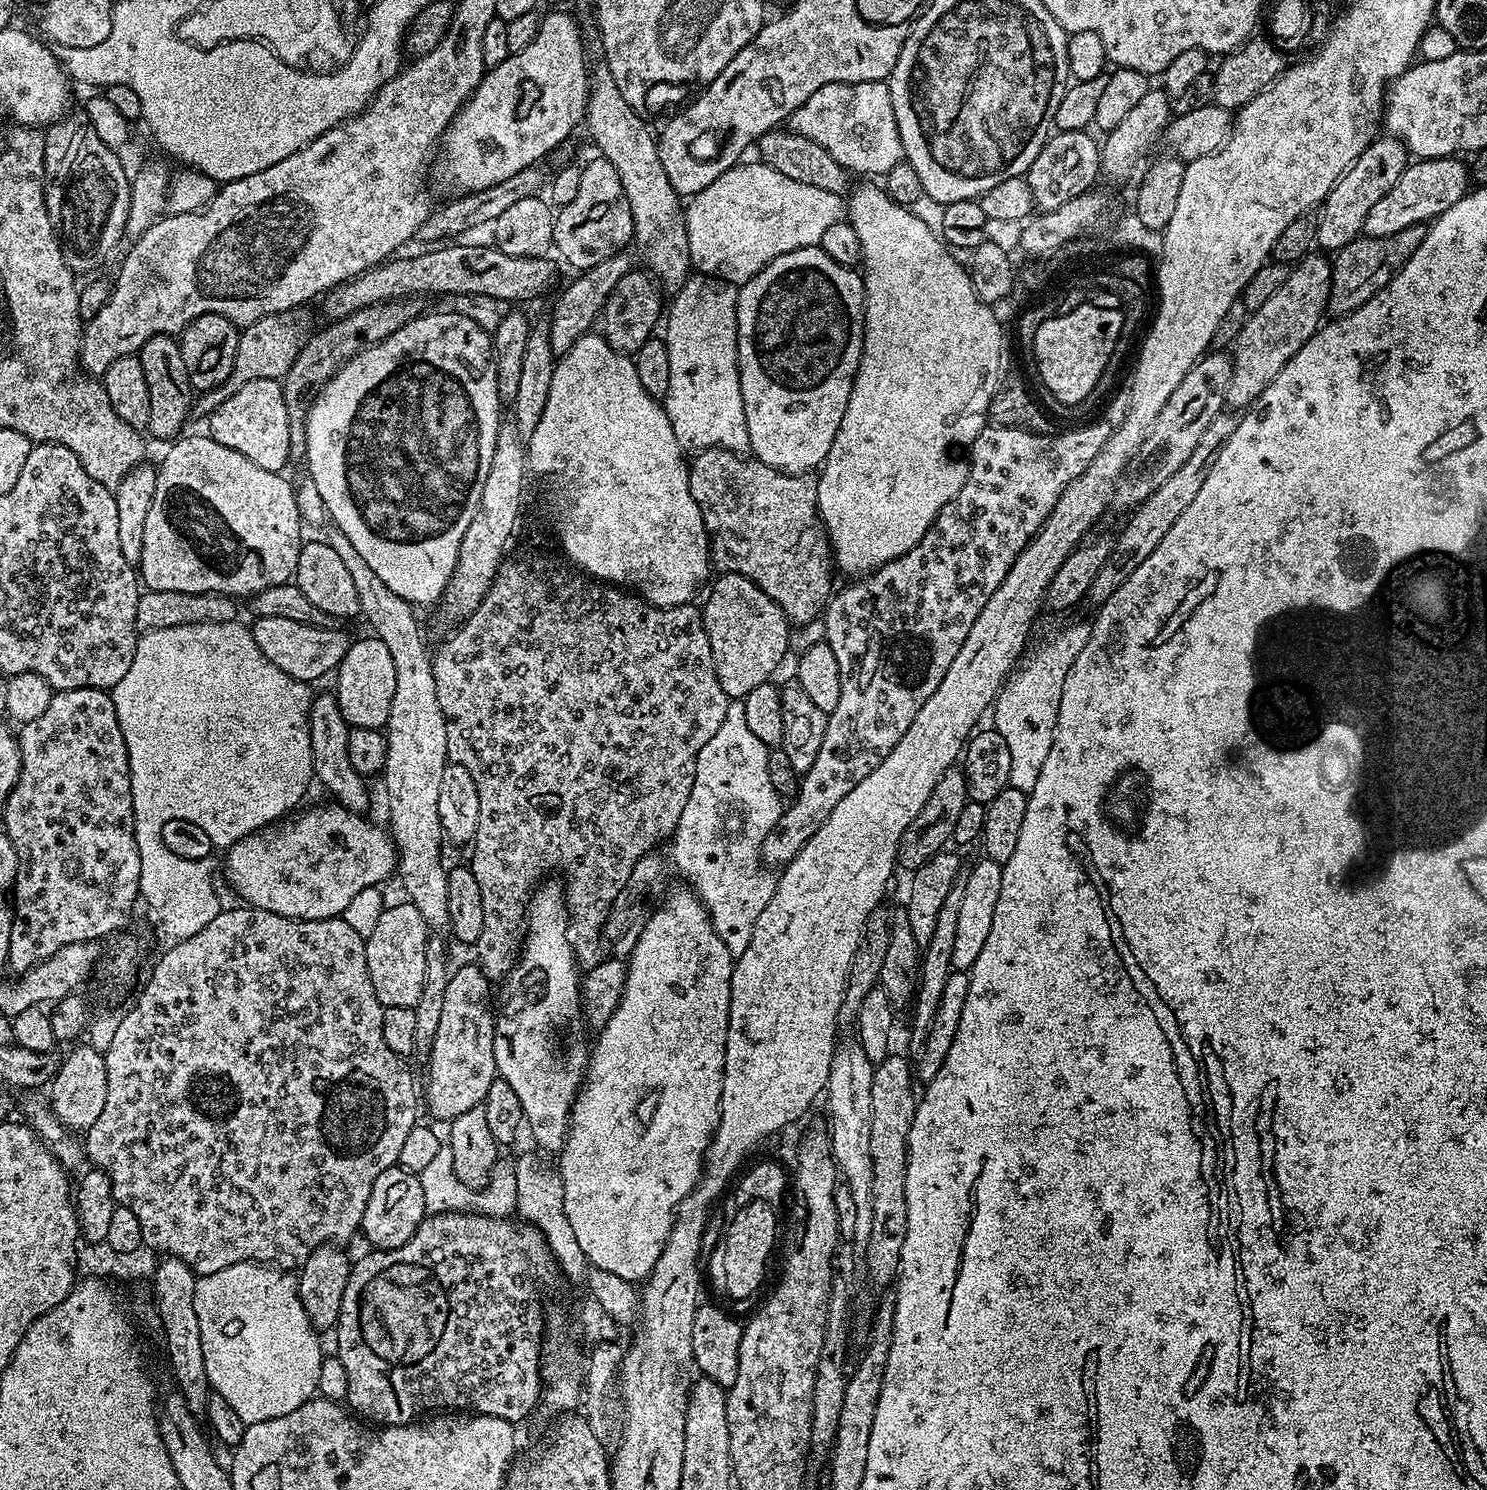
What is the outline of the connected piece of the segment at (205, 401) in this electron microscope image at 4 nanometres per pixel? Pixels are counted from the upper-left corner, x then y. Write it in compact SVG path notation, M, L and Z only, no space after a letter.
M304 310L263 316L253 324L247 325L238 338L238 354L234 354L234 370L230 370L230 378L226 378L224 384L219 384L218 387L203 393L195 401L195 411L210 414L218 406L222 406L222 402L226 402L226 398L230 398L230 394L234 394L234 390L246 386L246 382L280 380L287 376L294 358L298 358L298 354L307 342L309 335L308 316Z

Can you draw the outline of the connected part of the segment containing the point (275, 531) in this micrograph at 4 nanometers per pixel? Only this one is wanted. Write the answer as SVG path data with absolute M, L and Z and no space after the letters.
M207 434L187 436L171 445L173 448L156 469L154 502L150 502L150 514L146 514L146 535L138 565L143 587L149 592L217 592L233 598L251 598L270 586L289 583L296 574L302 537L300 504L287 475L262 470L262 466L250 462L246 454L238 454L238 450L222 446L222 442L214 442Z

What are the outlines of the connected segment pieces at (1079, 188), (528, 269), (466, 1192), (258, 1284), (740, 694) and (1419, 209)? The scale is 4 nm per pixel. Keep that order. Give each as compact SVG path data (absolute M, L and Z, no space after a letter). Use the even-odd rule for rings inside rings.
M1057 131L1049 135L1042 146L1038 158L1029 166L1026 179L1030 186L1032 203L1041 213L1058 210L1058 206L1066 206L1070 198L1078 198L1093 187L1095 180L1101 179L1100 175L1100 150L1101 145L1096 144L1088 137L1087 131L1062 132Z
M452 242L447 246L436 246L431 250L424 250L421 256L408 256L405 260L392 258L383 264L377 264L369 272L356 276L353 280L348 280L345 284L339 284L323 297L324 312L328 315L329 321L342 320L362 310L366 306L381 304L387 300L397 300L403 296L442 296L449 292L449 297L458 295L485 295L487 297L500 299L505 302L512 300L532 300L535 296L540 296L543 292L548 292L552 288L552 279L556 276L556 268L551 264L548 256L538 258L518 258L510 254L502 254L495 246L483 248L480 244L460 244L464 242Z
M441 1146L438 1154L431 1159L431 1163L418 1173L420 1181L424 1184L424 1206L430 1206L430 1214L438 1212L450 1212L450 1202L460 1206L460 1212L483 1212L486 1216L511 1217L516 1212L518 1202L518 1178L516 1177L516 1166L511 1159L497 1159L496 1165L492 1168L492 1179L488 1187L480 1190L473 1190L458 1178L454 1172L452 1151L447 1146ZM444 1196L444 1204L436 1204L436 1198Z
M247 1260L199 1277L194 1290L194 1311L198 1314L211 1391L226 1398L244 1425L290 1414L290 1410L298 1410L298 1406L317 1395L320 1363L324 1361L325 1353L320 1352L317 1329L313 1328L302 1306L300 1286L291 1271Z
M726 572L717 575L717 580L711 581L712 589L708 592L708 597L702 603L702 615L704 618L704 629L706 630L706 638L710 638L710 650L714 658L714 666L716 667L716 677L718 682L722 682L722 690L729 698L743 698L750 694L756 686L762 686L763 683L773 679L772 671L779 666L784 660L784 655L789 655L788 637L790 635L790 621L786 613L782 610L782 606L778 606L778 602L774 602L774 598L770 598L770 594L763 592L754 582L750 582L750 578L746 578L742 574L734 574Z
M1439 156L1433 160L1417 159L1409 163L1402 178L1398 178L1398 182L1394 182L1394 186L1390 186L1390 190L1386 190L1381 200L1370 209L1370 214L1366 214L1363 235L1398 234L1398 230L1408 228L1411 224L1427 225L1450 210L1450 206L1454 206L1454 202L1458 202L1470 188L1469 165L1460 160L1463 159Z

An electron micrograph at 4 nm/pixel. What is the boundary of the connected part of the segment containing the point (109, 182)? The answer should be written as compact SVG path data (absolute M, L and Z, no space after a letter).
M87 123L55 125L56 132L48 132L44 142L44 193L46 210L54 226L54 234L60 243L62 258L73 273L88 272L96 268L116 248L120 239L125 239L126 218L130 214L130 172L120 161L121 153L102 142Z

